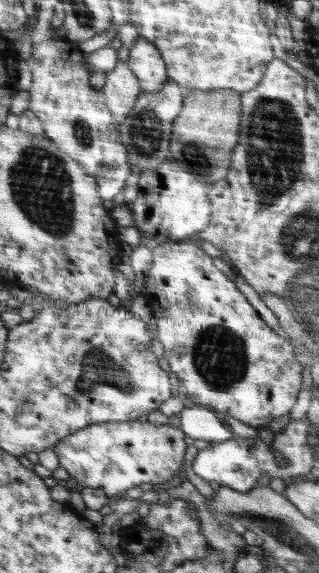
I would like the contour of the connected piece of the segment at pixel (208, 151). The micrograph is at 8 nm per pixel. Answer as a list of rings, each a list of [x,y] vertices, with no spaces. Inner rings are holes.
[[[212,91],[212,93],[196,92],[183,99],[182,111],[174,121],[170,153],[184,171],[196,175],[202,183],[214,183],[224,179],[230,167],[230,151],[238,143],[238,127],[240,127],[240,95],[236,91]]]

